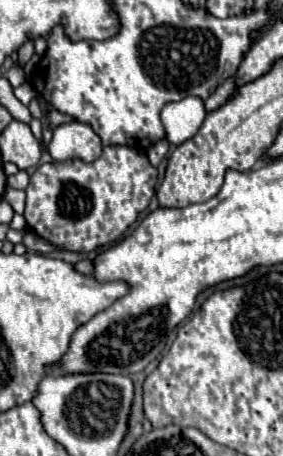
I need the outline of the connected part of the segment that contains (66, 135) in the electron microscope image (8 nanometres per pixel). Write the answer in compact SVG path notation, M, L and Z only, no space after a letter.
M73 121L59 125L53 131L53 139L47 149L55 161L81 159L83 163L93 163L101 155L101 139L89 125Z

